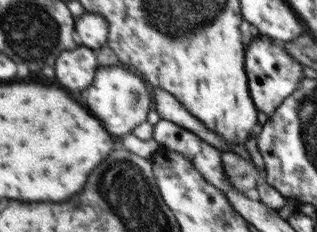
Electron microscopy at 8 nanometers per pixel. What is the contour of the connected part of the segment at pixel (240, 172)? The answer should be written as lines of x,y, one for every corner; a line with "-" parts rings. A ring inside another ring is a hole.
230,151
223,152
221,156
227,181
241,192
256,188
257,178
263,174
252,160
238,156

